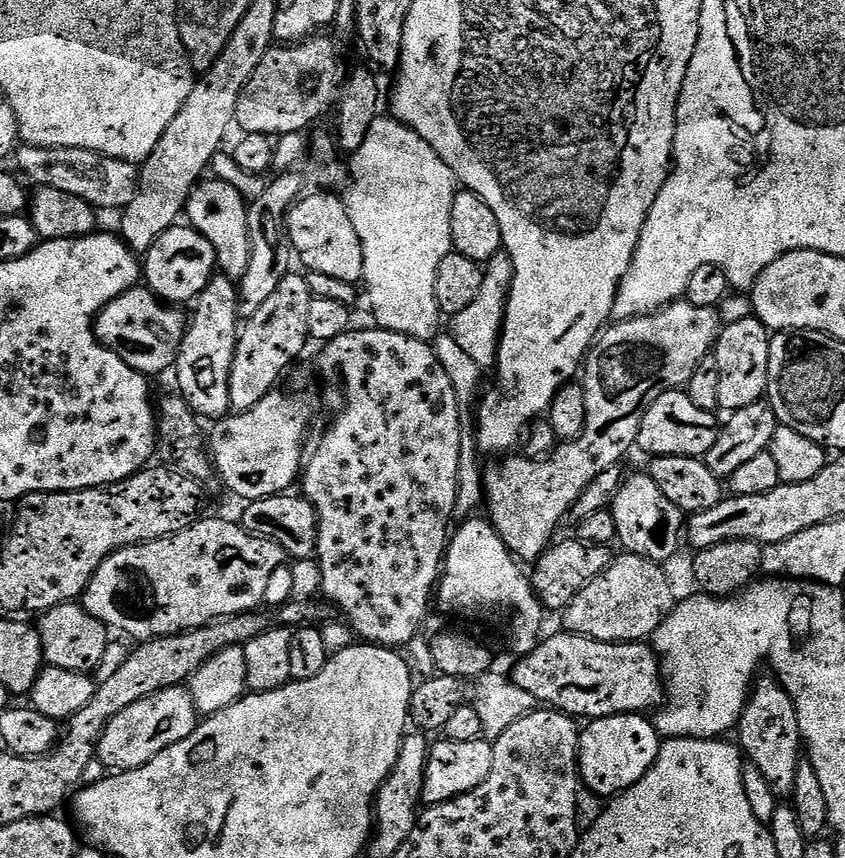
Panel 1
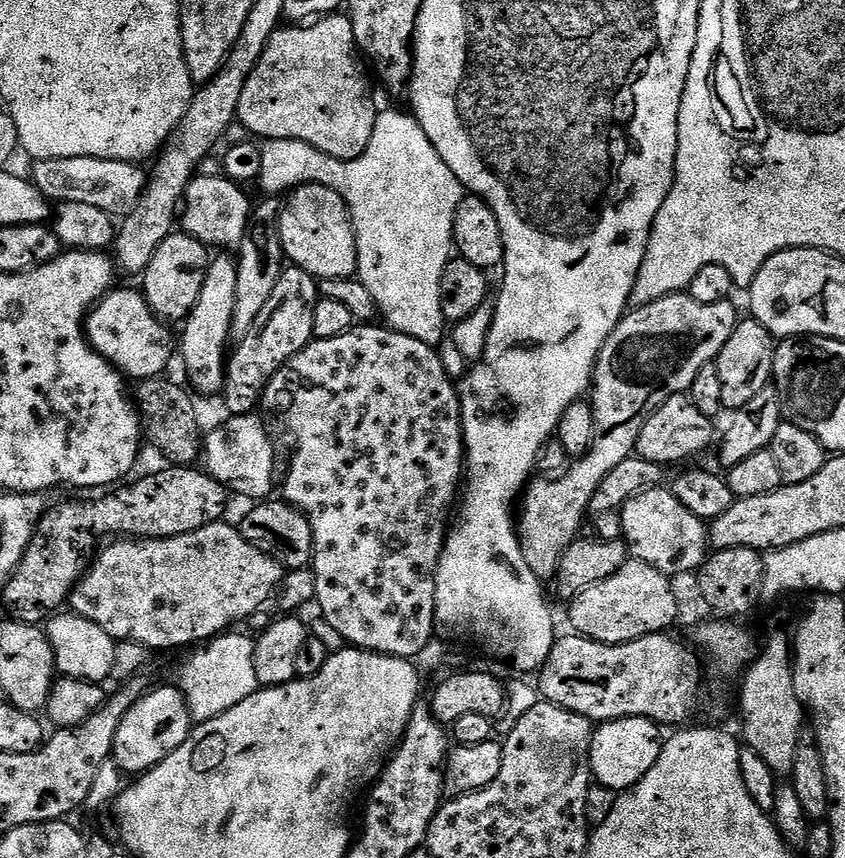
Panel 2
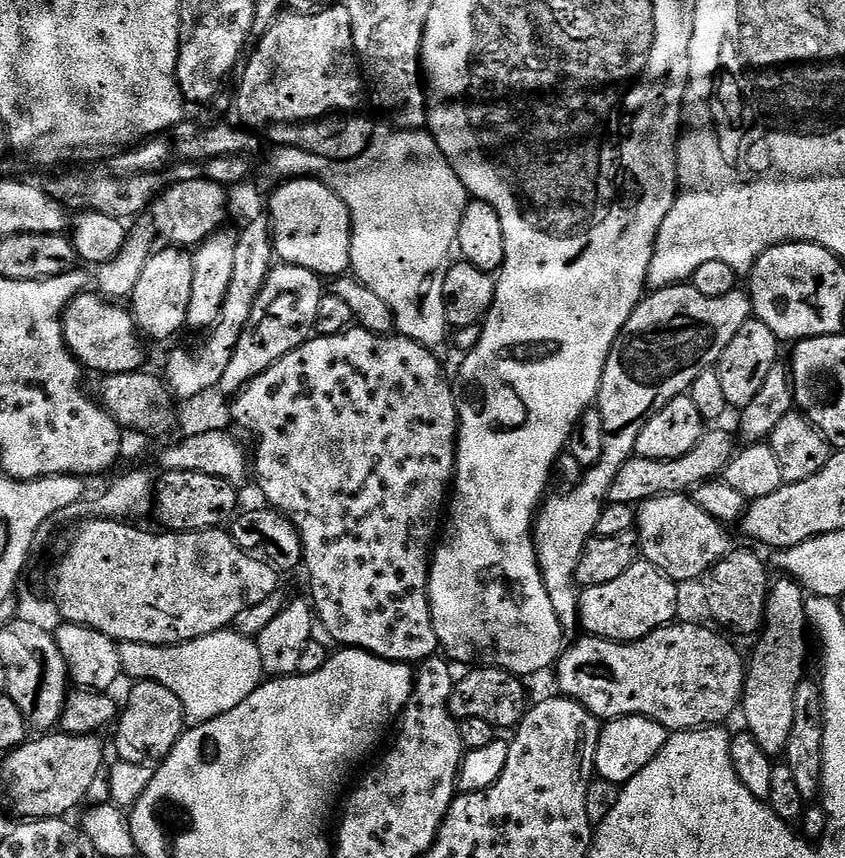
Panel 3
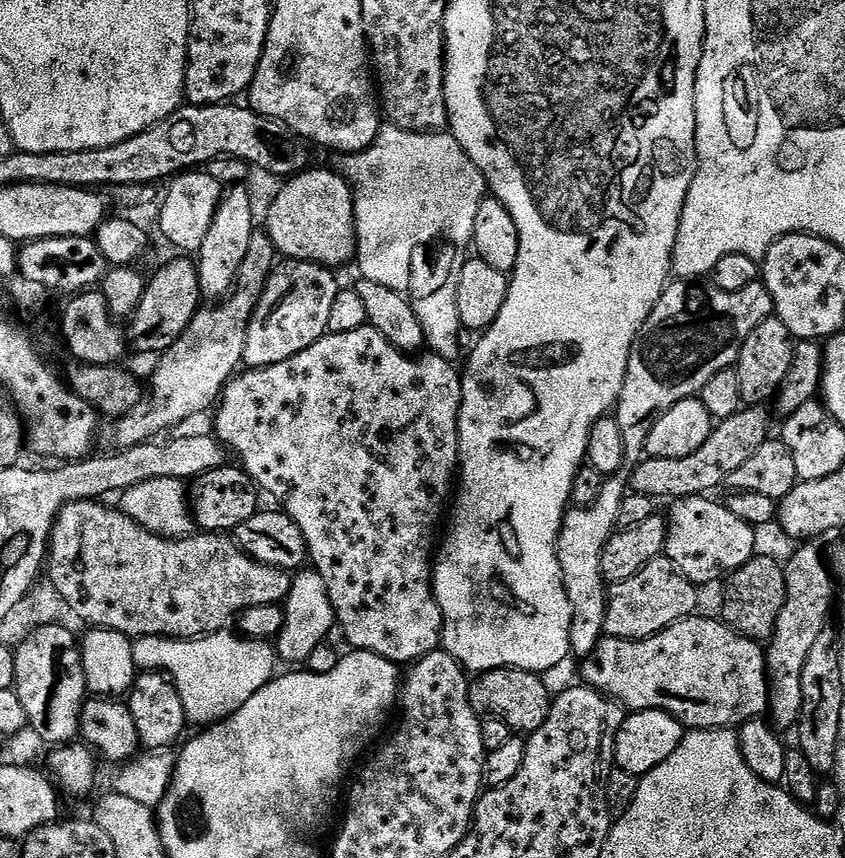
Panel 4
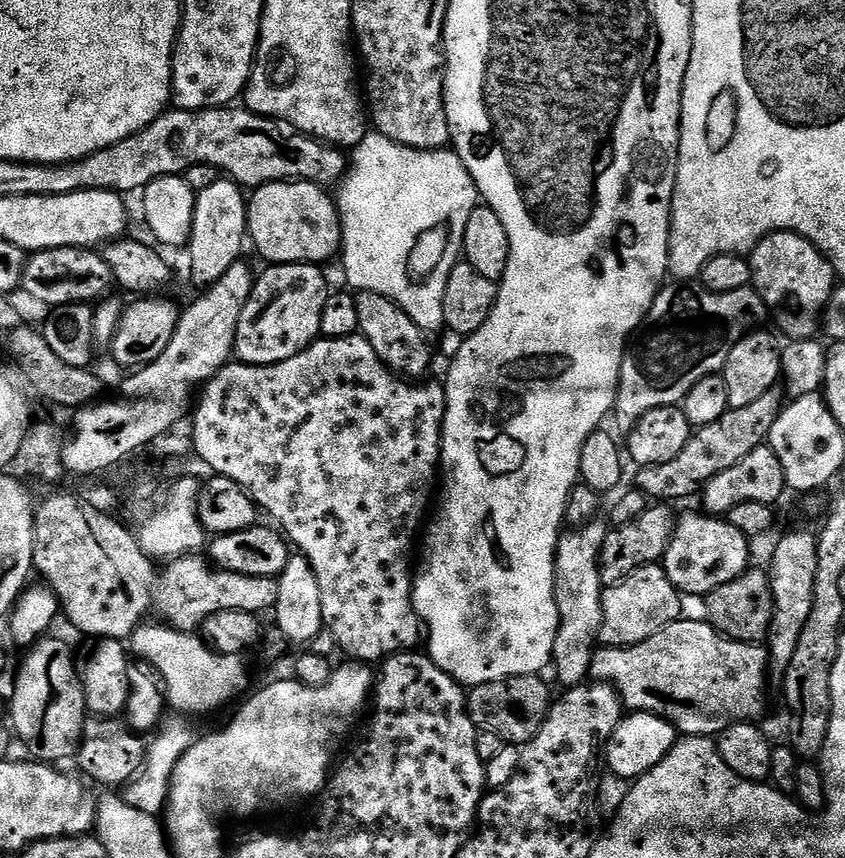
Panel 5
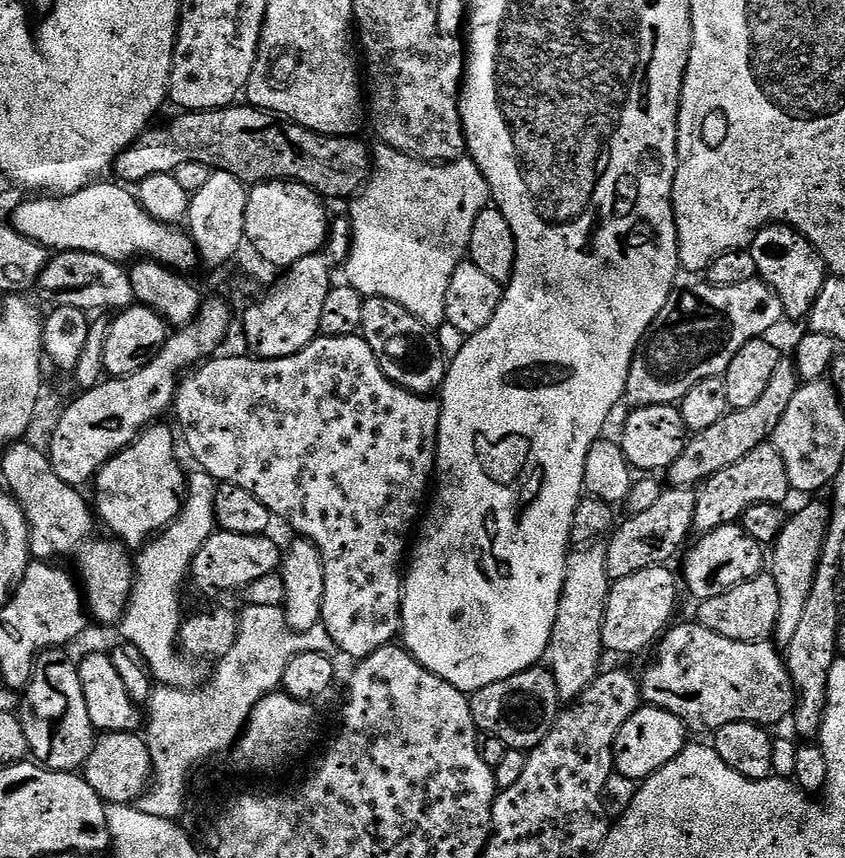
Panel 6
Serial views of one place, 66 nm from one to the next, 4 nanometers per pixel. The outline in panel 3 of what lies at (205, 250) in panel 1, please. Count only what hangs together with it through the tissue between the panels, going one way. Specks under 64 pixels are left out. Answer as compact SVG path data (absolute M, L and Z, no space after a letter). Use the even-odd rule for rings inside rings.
M167 247L153 251L130 297L130 311L136 327L149 341L168 340L185 331L188 322L190 294L194 290L194 262L192 256L180 252L184 250L179 247Z

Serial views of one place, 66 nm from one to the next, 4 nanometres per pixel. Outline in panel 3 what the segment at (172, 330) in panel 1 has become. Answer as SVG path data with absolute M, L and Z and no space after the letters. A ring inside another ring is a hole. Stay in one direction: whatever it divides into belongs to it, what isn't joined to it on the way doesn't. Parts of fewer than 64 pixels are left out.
M81 294L69 301L64 311L64 337L73 356L89 373L100 372L113 376L141 371L145 367L145 341L131 311L127 307L119 308L119 303L100 294L88 295Z

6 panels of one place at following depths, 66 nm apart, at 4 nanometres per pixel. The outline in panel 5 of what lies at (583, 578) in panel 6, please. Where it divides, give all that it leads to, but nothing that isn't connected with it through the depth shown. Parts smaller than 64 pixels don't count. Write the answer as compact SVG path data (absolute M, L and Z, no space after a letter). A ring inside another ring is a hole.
M600 520L565 533L557 548L556 601L560 626L552 651L556 676L564 686L580 686L589 679L592 654L599 637L604 585L600 576L600 552L608 533Z

